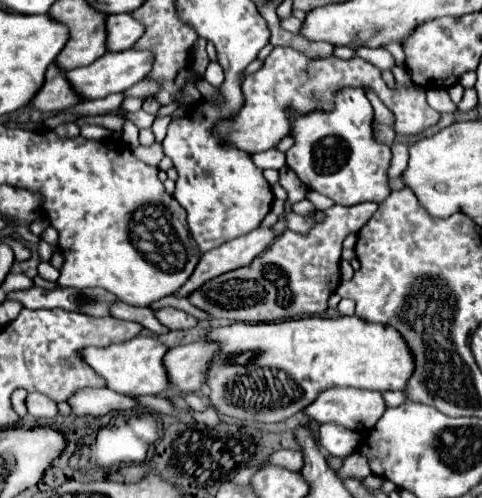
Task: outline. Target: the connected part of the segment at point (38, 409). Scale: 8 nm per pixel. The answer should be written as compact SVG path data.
M38 392L28 394L26 408L28 408L28 414L32 414L36 418L52 418L58 414L56 402L52 402L50 398L46 398L44 394L38 394Z

